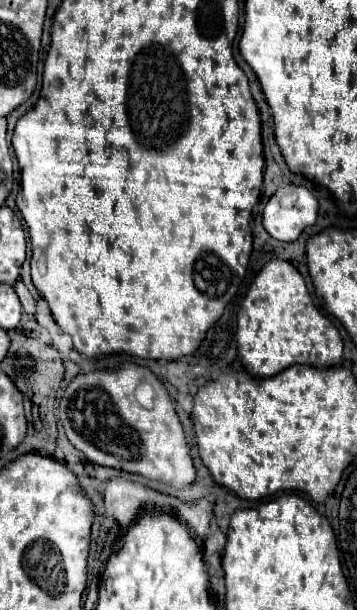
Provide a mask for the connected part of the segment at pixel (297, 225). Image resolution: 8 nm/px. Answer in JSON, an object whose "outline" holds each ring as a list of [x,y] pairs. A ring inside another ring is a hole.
{"outline":[[[285,185],[285,187],[279,187],[279,191],[267,201],[265,205],[265,211],[263,211],[263,227],[265,231],[277,239],[277,241],[283,241],[283,243],[291,243],[291,241],[297,241],[299,235],[307,229],[307,227],[313,227],[317,221],[317,199],[315,195],[305,189],[305,187],[297,187],[297,185]]]}

